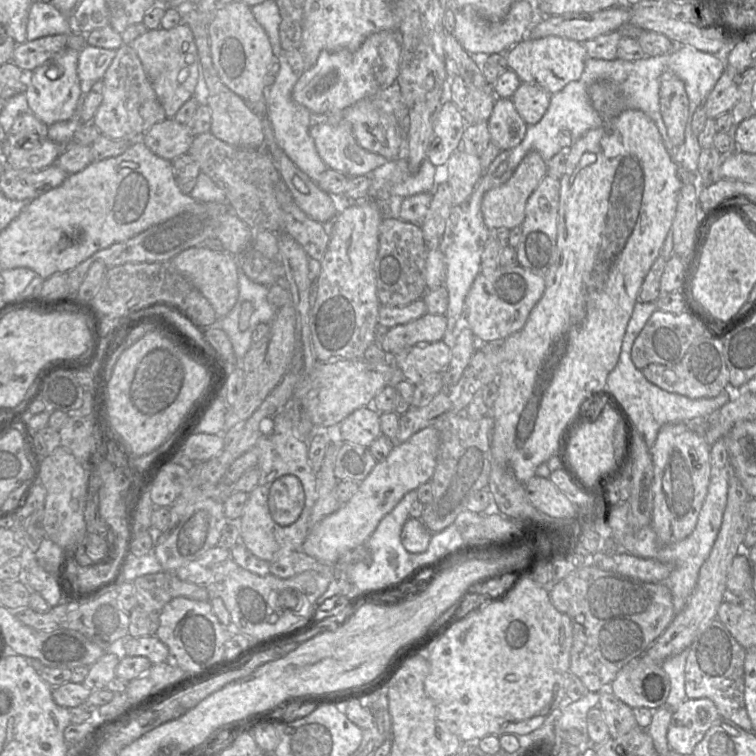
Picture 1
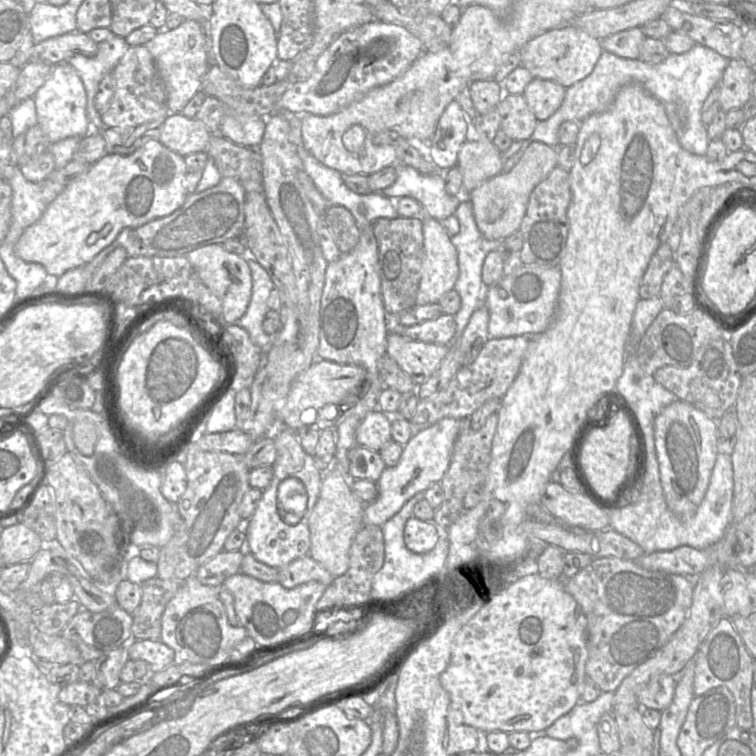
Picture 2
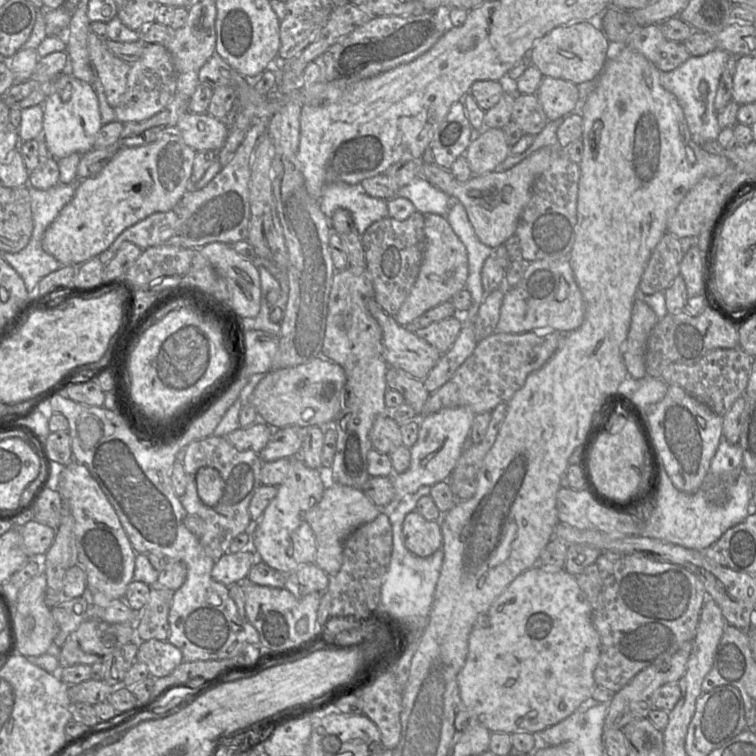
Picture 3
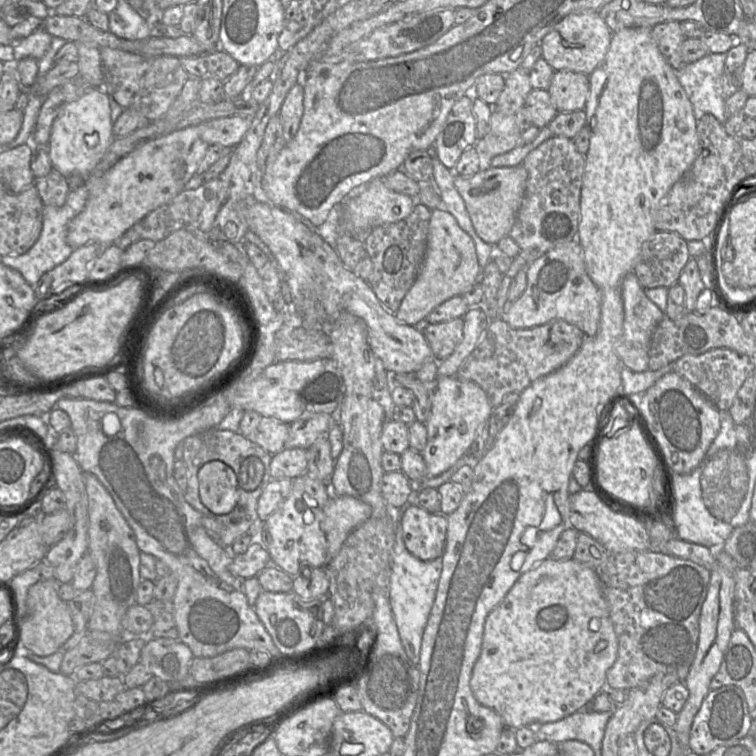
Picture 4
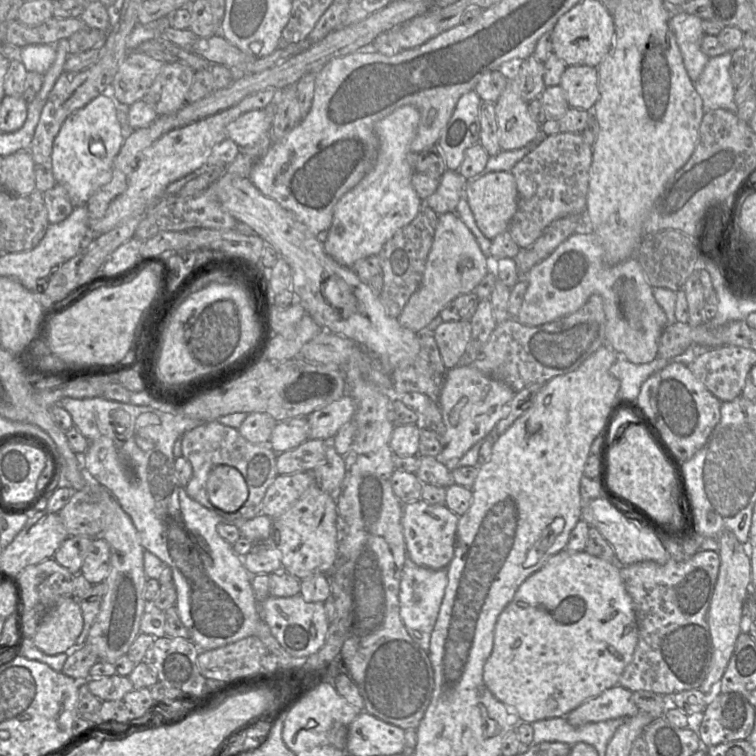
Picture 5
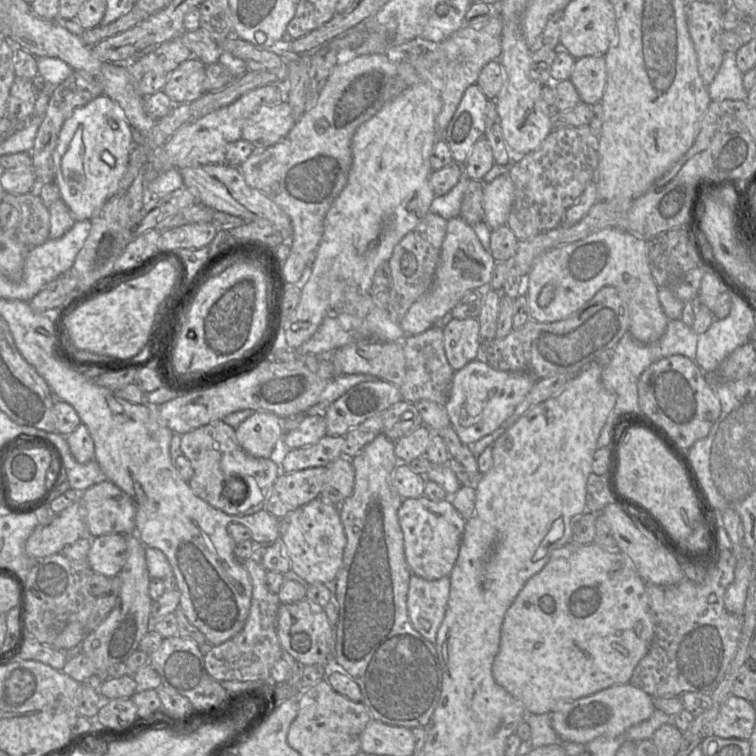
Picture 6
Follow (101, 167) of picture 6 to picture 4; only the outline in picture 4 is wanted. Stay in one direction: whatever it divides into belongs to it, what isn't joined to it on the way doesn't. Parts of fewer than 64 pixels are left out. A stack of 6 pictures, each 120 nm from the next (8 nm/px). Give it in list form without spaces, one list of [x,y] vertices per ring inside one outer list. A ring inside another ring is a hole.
[[[90,87],[79,99],[68,103],[53,121],[47,144],[52,167],[66,178],[71,175],[88,176],[115,138],[108,94],[103,89]]]

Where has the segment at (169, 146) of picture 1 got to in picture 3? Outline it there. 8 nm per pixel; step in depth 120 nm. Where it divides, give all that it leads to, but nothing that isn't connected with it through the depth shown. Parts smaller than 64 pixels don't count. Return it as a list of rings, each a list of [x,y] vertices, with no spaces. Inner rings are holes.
[[[187,112],[182,116],[175,128],[185,144],[196,152],[213,150],[218,152],[224,145],[228,127],[224,121],[209,114]]]

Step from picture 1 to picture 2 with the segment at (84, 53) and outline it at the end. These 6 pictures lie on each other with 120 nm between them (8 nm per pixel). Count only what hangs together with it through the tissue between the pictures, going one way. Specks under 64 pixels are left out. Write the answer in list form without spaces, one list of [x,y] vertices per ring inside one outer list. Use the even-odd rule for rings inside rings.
[[[114,35],[98,43],[97,52],[93,57],[75,55],[67,61],[78,72],[83,82],[87,97],[86,114],[91,131],[102,131],[106,128],[102,123],[101,114],[95,108],[94,98],[102,79],[112,72],[128,48],[124,38]]]

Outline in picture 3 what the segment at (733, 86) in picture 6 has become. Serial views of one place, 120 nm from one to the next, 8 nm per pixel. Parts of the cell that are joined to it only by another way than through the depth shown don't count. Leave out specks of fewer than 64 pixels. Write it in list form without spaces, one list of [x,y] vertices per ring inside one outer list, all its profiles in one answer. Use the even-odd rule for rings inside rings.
[[[716,48],[703,56],[691,56],[673,71],[661,72],[661,85],[677,98],[692,139],[698,145],[716,141],[722,130],[718,124],[718,112],[715,110],[714,101],[729,55],[725,50]]]

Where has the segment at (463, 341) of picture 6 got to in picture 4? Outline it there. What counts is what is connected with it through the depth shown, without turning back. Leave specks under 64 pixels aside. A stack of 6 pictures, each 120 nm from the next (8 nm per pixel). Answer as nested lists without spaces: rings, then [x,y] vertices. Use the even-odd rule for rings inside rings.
[[[454,318],[446,322],[429,324],[423,331],[437,361],[447,358],[463,338],[464,319]]]

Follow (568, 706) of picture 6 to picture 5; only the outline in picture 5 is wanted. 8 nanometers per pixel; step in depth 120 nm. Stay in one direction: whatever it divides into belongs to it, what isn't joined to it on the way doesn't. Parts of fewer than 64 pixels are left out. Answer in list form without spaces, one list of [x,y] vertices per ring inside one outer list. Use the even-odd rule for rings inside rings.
[[[616,685],[572,710],[566,720],[577,727],[610,719],[629,718],[638,712],[639,709],[632,700],[632,692]]]

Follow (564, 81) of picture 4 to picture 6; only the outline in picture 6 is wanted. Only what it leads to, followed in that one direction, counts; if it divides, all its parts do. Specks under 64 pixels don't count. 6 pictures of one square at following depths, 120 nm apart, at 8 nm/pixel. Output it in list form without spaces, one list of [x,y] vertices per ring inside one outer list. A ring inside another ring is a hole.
[[[600,55],[576,59],[570,81],[582,102],[589,106],[600,102],[607,82],[605,57]]]

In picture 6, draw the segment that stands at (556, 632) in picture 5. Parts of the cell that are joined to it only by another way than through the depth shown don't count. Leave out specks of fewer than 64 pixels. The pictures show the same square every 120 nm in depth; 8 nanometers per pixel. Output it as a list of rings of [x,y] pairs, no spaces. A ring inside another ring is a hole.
[[[569,542],[552,553],[546,565],[525,583],[508,608],[501,627],[499,651],[492,664],[492,675],[498,685],[521,703],[527,714],[551,713],[565,703],[593,695],[614,685],[627,684],[634,669],[646,655],[653,636],[654,622],[646,583],[637,572],[630,557],[622,552],[609,552],[594,542],[590,544]]]

